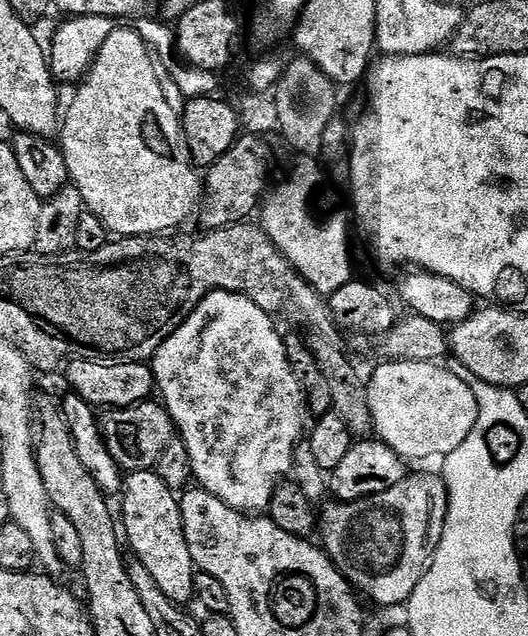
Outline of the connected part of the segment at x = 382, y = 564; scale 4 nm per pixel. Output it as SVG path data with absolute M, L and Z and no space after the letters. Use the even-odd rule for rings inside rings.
M408 474L397 485L386 487L376 495L348 503L329 503L322 508L317 523L327 556L360 596L368 595L383 607L402 608L431 566L445 529L447 483L442 474Z

